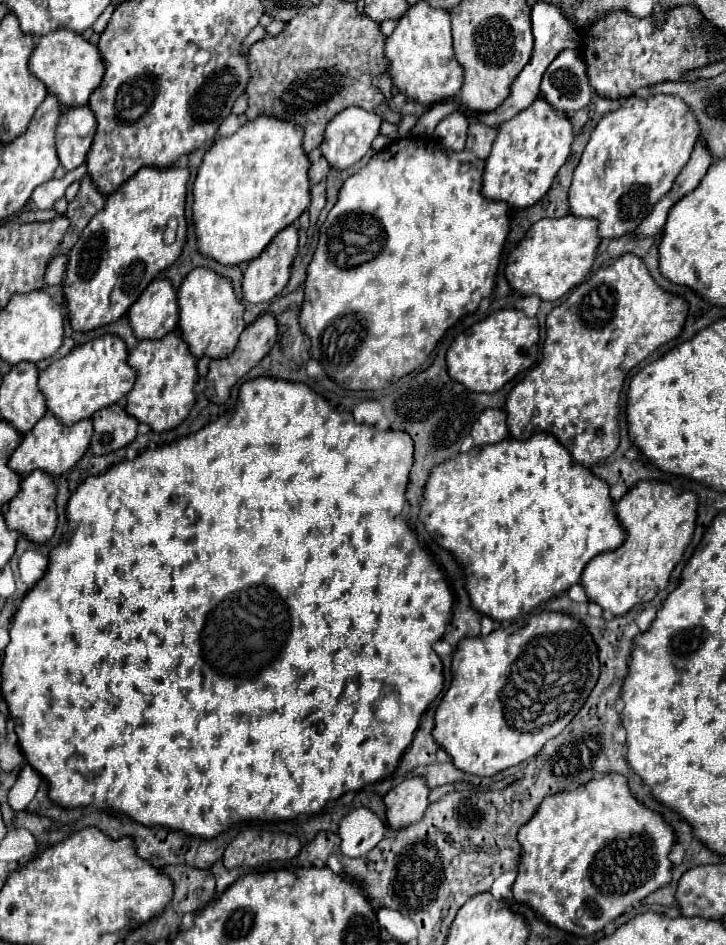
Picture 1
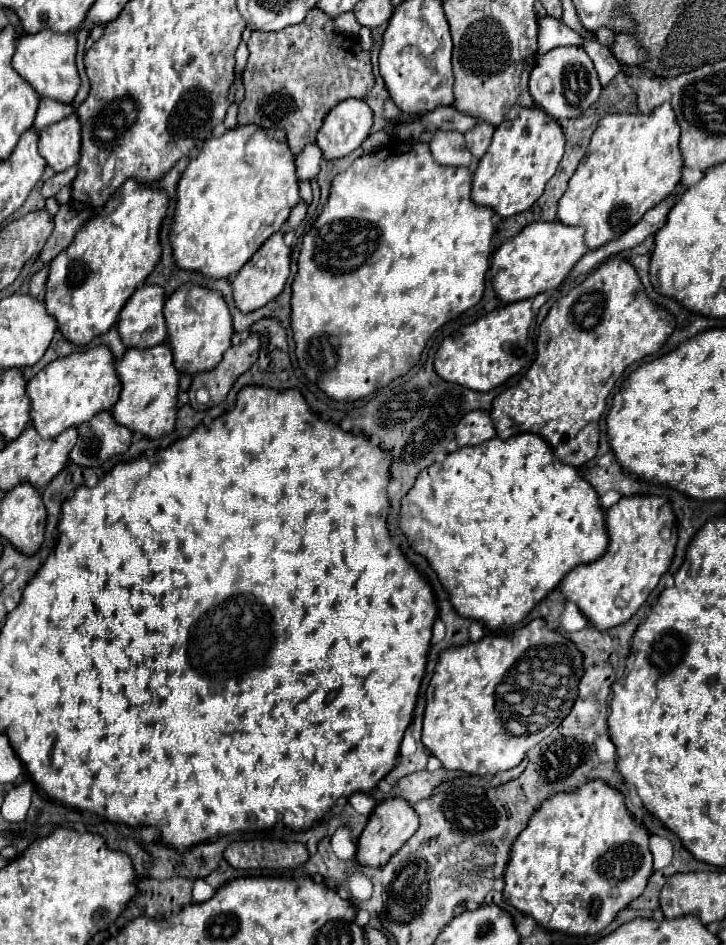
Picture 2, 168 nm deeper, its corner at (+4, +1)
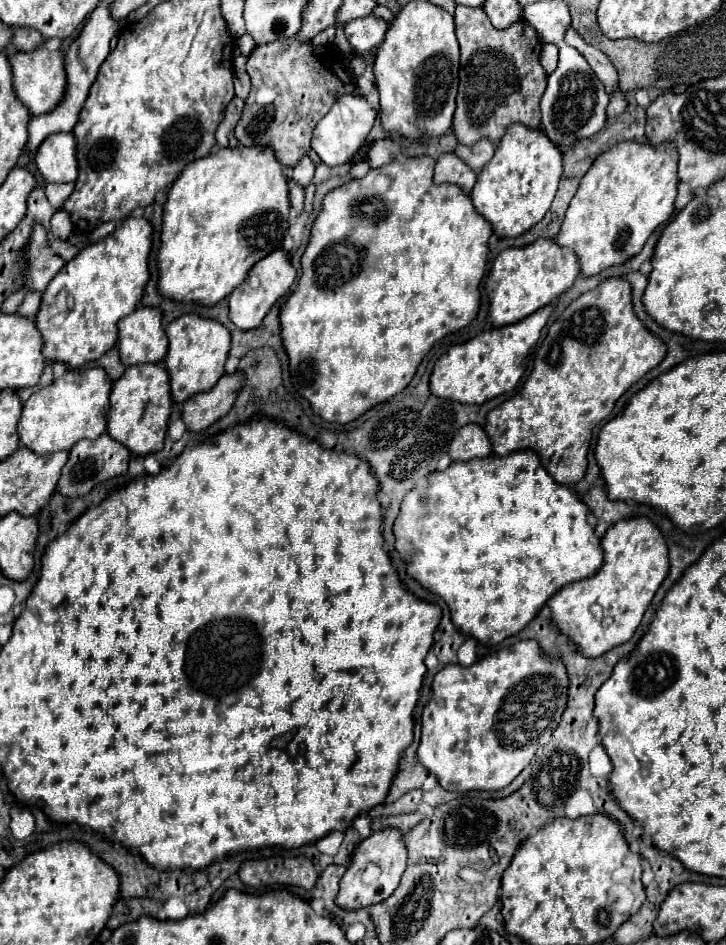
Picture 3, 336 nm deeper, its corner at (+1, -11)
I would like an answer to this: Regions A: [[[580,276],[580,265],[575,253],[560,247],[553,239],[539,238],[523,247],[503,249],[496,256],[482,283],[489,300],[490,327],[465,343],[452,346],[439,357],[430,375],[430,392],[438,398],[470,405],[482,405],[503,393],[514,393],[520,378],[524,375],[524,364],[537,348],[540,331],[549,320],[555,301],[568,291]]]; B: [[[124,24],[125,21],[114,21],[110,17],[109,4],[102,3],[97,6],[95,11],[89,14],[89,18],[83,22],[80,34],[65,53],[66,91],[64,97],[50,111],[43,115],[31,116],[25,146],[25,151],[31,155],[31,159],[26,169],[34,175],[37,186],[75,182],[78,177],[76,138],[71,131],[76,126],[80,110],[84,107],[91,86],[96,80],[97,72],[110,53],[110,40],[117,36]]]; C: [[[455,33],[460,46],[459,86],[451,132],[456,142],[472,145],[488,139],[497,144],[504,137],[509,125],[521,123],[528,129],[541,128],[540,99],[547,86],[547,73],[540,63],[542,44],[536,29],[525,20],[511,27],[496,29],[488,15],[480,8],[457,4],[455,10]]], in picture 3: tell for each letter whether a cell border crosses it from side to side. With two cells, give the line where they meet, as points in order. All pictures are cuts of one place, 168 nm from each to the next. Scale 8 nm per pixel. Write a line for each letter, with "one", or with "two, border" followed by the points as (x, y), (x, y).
A: two, border (552, 305), (542, 306), (517, 322), (499, 327), (490, 327)
B: two, border (70, 132), (48, 134), (37, 147), (34, 161), (36, 170), (45, 183)
C: one

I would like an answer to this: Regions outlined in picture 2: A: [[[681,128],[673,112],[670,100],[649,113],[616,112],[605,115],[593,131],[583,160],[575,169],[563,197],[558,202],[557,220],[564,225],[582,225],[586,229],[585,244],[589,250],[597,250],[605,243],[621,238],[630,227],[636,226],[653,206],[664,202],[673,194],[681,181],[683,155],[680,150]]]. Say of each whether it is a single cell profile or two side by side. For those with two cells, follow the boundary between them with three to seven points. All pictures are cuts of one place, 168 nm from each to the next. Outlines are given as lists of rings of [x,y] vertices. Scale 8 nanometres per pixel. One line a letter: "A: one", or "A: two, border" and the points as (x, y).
A: one

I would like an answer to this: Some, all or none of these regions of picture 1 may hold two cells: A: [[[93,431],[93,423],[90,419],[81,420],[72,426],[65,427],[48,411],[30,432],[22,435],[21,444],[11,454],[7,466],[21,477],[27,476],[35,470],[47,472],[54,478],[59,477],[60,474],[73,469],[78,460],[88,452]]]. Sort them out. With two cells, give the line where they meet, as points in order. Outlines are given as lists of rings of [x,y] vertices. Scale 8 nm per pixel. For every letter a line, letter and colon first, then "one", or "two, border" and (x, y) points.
A: one

